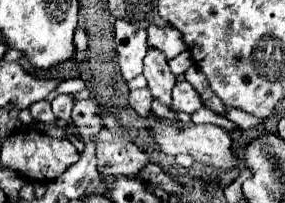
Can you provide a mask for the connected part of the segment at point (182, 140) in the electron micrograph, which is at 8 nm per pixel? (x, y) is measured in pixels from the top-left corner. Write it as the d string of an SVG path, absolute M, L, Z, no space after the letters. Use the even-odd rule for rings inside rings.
M157 118L147 128L147 132L157 142L163 154L191 154L195 160L217 168L233 168L237 164L235 156L231 154L231 138L219 126L201 124L179 130L175 126L165 124L165 120ZM209 156L219 158L209 160Z

